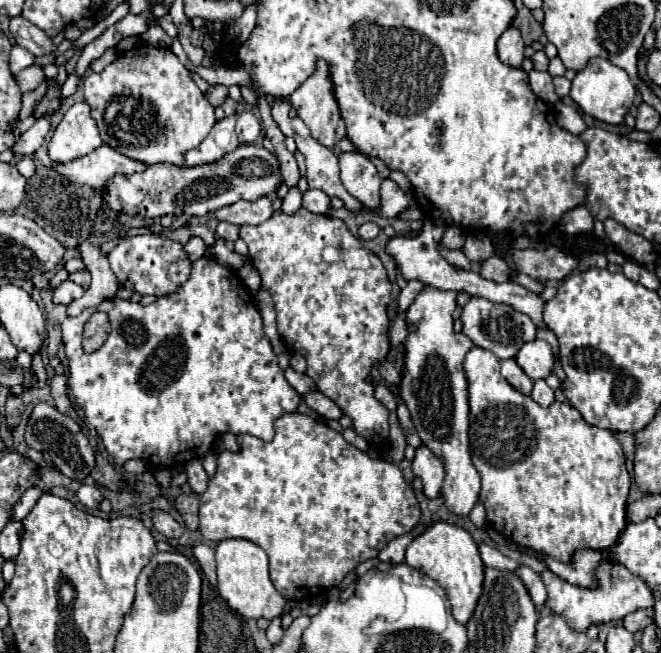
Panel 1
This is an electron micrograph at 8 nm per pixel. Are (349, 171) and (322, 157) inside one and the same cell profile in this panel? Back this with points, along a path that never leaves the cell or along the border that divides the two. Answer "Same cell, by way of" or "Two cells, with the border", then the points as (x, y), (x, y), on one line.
Two cells, with the border (337, 153), (339, 176), (342, 185), (344, 185), (346, 191), (352, 197), (355, 197), (363, 204), (364, 209)

